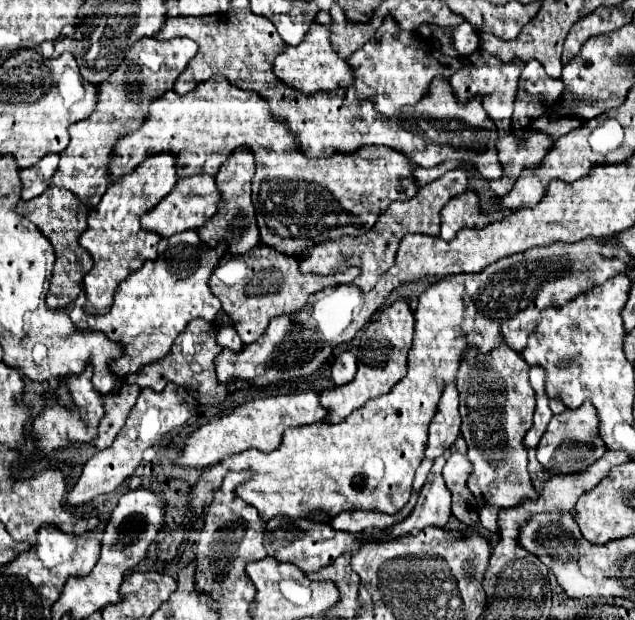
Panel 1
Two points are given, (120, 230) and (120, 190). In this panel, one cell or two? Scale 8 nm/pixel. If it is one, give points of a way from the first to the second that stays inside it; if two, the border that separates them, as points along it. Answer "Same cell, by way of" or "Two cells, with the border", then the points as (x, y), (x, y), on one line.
Same cell, by way of (116, 224), (124, 203)

